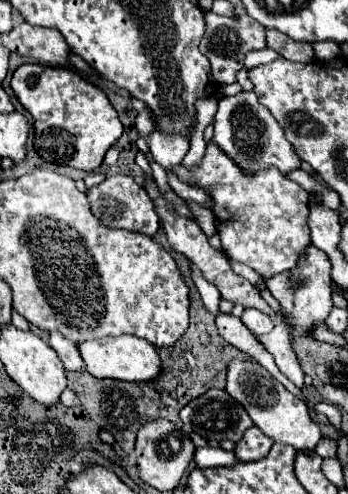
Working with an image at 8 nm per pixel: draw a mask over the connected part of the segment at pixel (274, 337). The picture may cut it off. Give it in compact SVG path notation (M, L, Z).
M274 319L274 329L266 335L256 337L268 353L272 353L278 369L300 389L304 389L304 371L292 351L290 345L290 327L286 327L286 323L282 323L282 319Z

